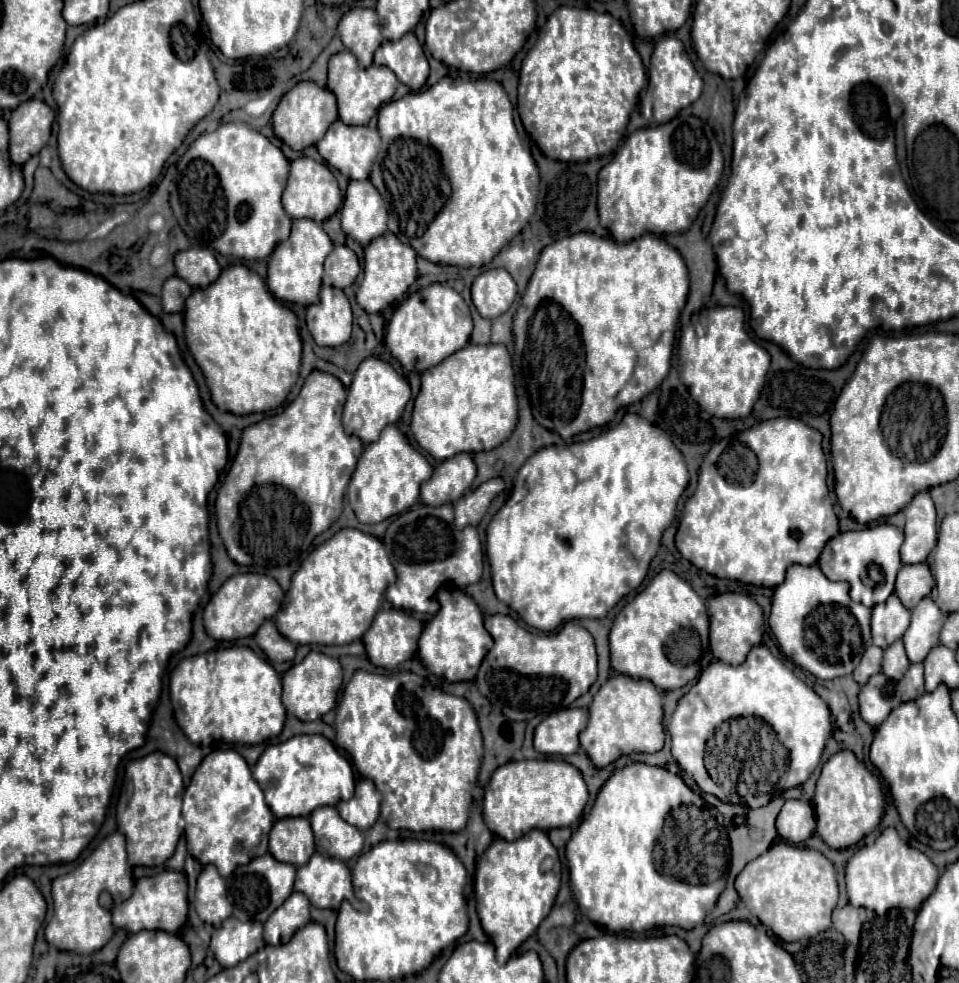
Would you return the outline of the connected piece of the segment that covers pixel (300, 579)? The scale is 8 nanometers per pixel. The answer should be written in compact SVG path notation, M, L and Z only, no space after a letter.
M355 528L339 530L325 544L315 548L303 560L301 568L293 574L291 588L285 594L283 608L275 616L275 624L279 632L283 632L283 636L287 636L287 640L291 640L293 644L327 644L327 646L351 644L359 640L363 632L367 632L367 628L371 626L371 620L379 610L379 604L387 586L391 586L393 582L395 582L395 568L389 562L389 556L379 538L369 536Z

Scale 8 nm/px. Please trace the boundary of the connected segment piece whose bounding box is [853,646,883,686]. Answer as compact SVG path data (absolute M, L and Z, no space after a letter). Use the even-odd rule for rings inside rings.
M869 646L869 648L865 650L859 668L855 668L855 672L853 672L855 680L857 680L861 686L867 684L867 680L869 680L873 674L879 674L879 672L881 672L881 658L883 658L883 650L881 650L881 648Z

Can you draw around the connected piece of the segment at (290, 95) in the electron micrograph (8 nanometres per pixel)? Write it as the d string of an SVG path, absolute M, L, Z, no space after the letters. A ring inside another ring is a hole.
M299 82L281 98L279 106L275 108L273 130L275 130L275 136L281 138L289 148L305 150L317 144L335 120L337 120L337 100L333 92L317 86L315 82Z

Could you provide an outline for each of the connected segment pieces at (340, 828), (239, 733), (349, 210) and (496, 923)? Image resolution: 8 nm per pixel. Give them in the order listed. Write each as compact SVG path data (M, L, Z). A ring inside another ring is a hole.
M333 806L317 808L309 816L311 828L315 832L315 848L321 856L349 860L363 848L363 834L351 828Z
M244 646L183 658L171 674L171 704L179 728L193 744L202 747L211 746L213 741L253 746L279 736L285 723L281 676Z
M351 180L341 210L341 228L361 246L387 230L387 210L377 188L369 180Z
M531 830L519 840L507 842L501 838L495 838L493 844L485 850L485 854L477 862L475 872L475 898L477 898L477 914L481 918L481 926L485 934L489 936L491 944L497 950L499 964L505 964L511 954L529 938L535 934L541 920L551 912L551 906L555 902L557 890L561 884L561 862L555 846L551 844L547 832L543 830Z

